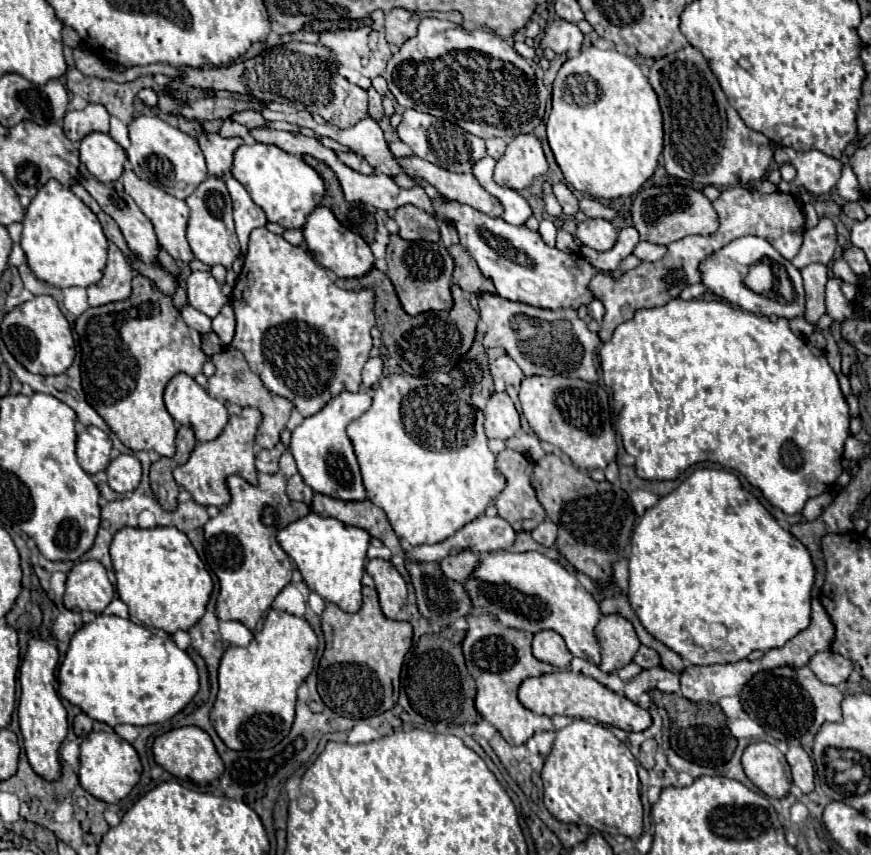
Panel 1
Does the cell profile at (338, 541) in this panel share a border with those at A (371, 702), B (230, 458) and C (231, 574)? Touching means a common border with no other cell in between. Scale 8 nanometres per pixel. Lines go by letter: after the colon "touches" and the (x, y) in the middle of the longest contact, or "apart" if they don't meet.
A: touches (348, 611)
B: apart
C: touches (282, 529)

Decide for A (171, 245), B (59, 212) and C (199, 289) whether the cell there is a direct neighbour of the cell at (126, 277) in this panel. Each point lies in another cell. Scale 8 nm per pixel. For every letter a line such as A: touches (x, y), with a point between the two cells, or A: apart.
A: apart
B: touches (103, 268)
C: apart

